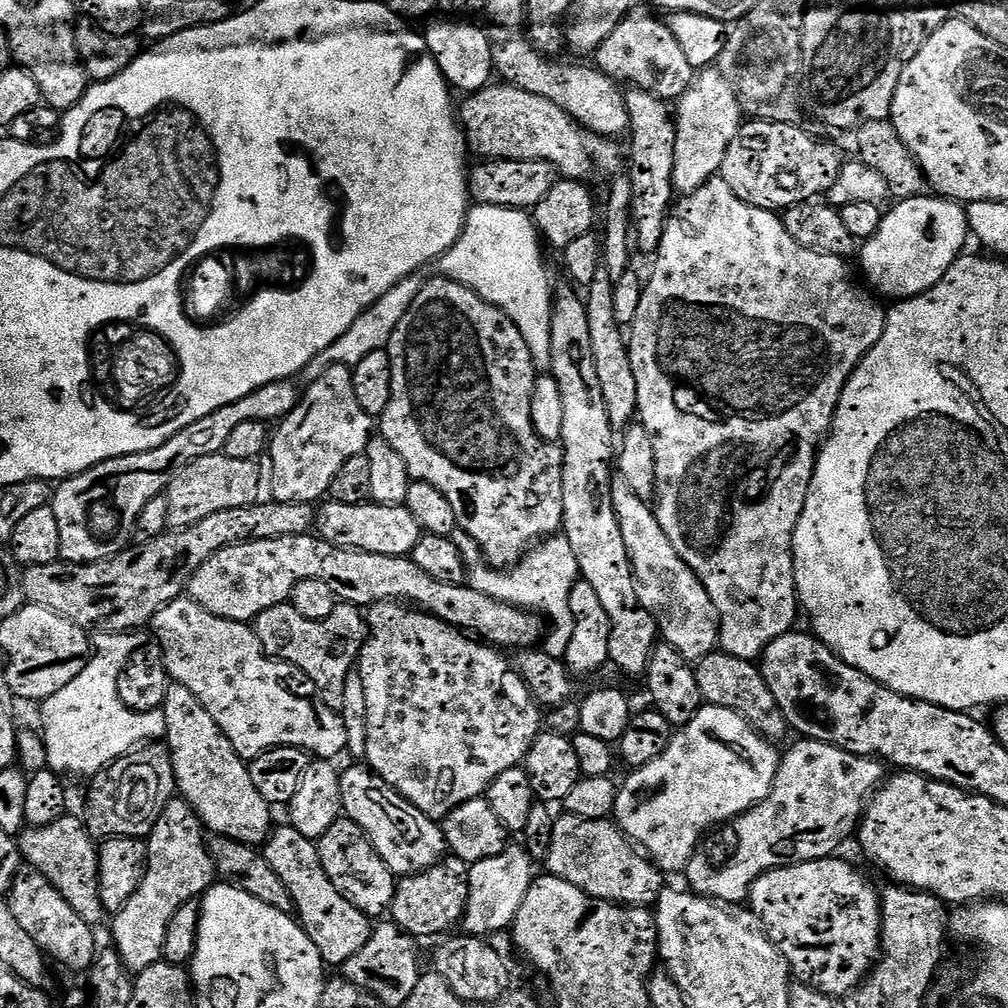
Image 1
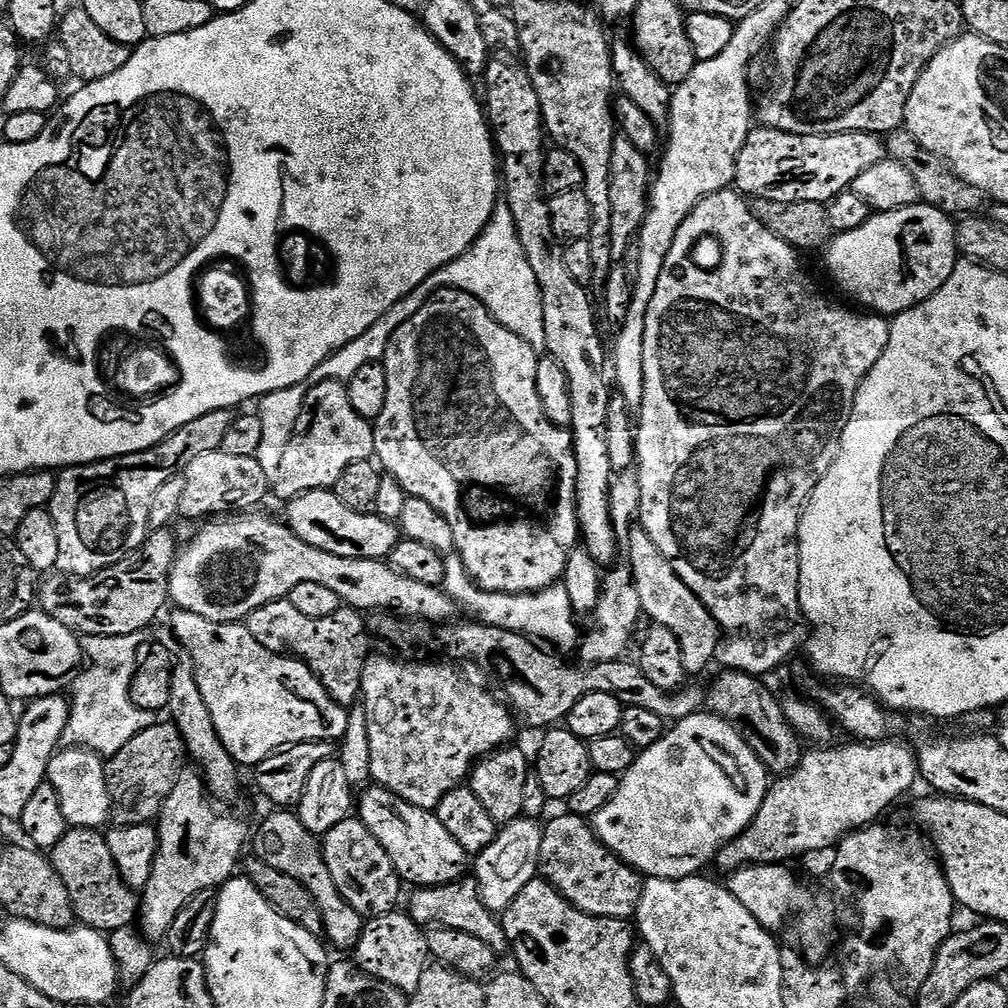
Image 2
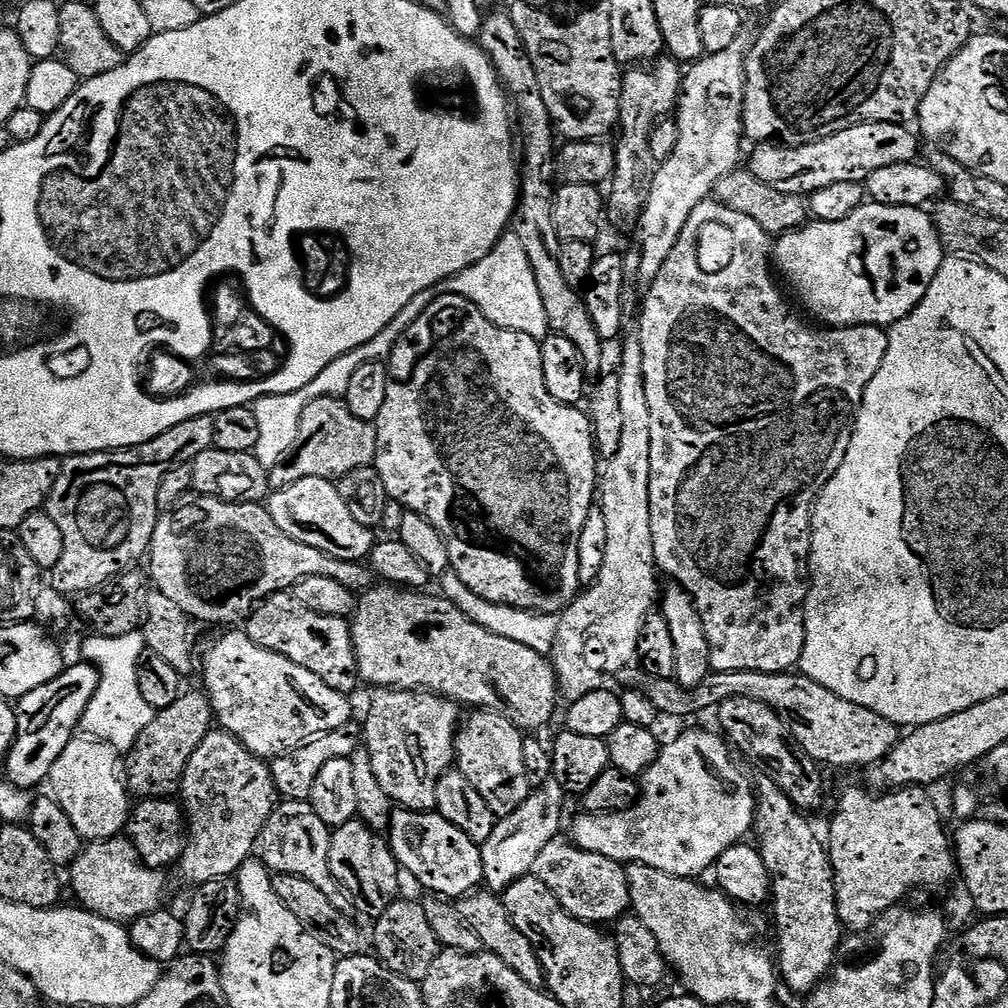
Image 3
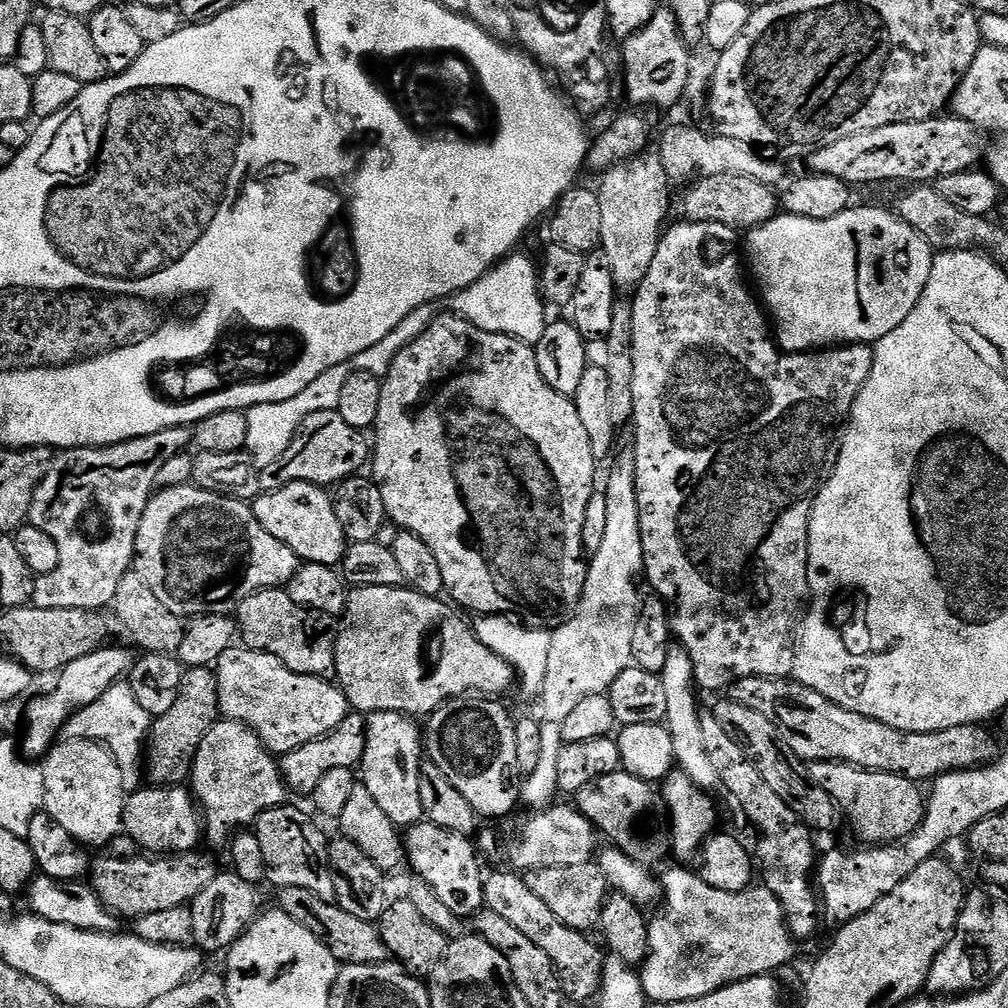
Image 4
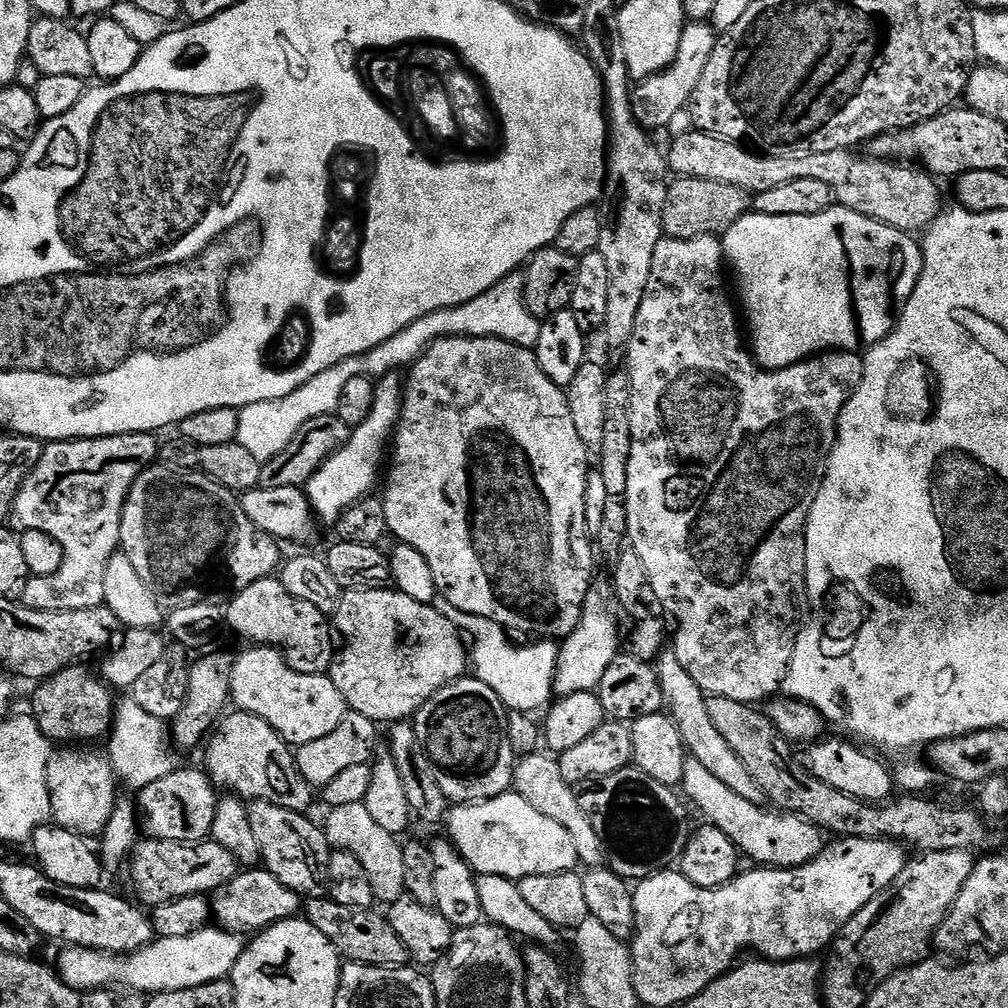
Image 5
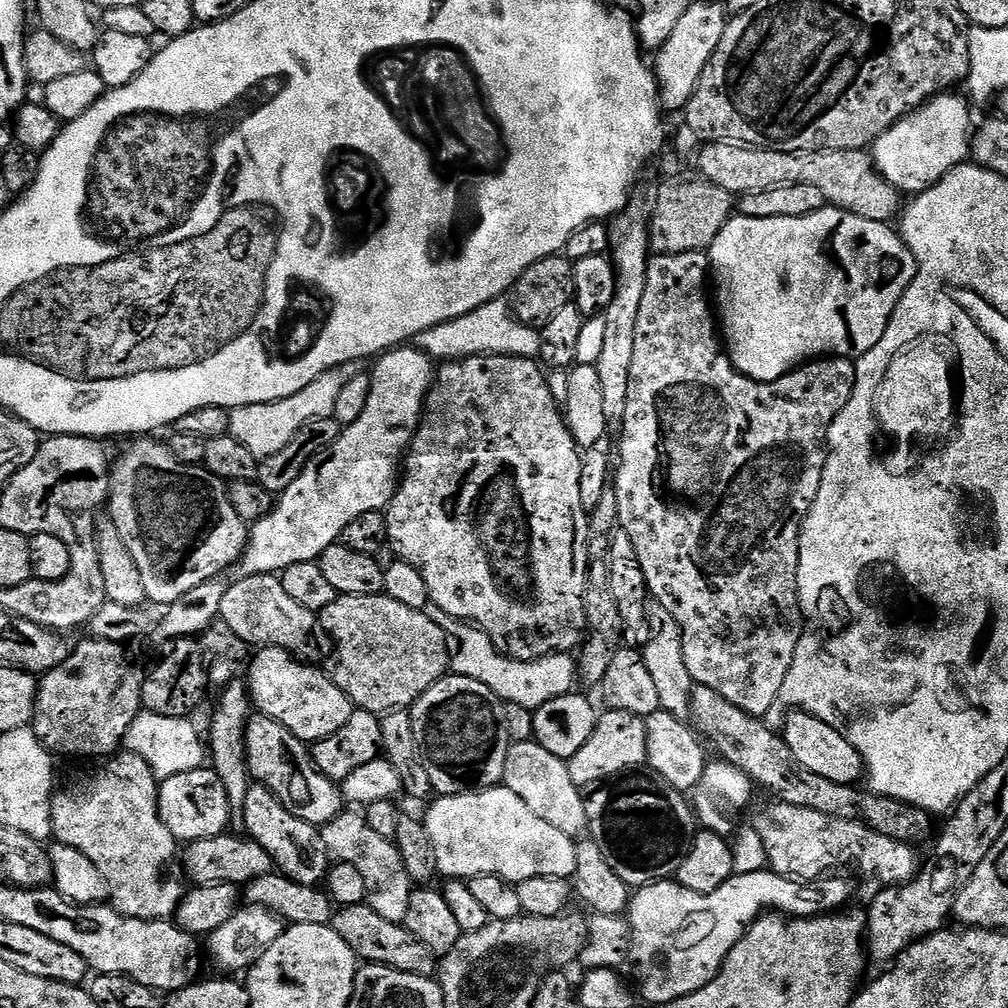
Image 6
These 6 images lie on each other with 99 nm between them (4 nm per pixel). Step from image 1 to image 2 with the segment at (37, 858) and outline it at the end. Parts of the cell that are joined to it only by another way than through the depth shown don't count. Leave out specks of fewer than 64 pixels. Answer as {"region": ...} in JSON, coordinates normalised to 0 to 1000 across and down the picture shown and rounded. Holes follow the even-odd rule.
{"region":[[[68,820],[66,825],[50,843],[50,852],[58,871],[69,887],[75,913],[84,921],[109,927],[113,923],[130,921],[137,913],[137,889],[123,879],[117,867],[113,847],[109,847],[104,826],[93,821]]]}

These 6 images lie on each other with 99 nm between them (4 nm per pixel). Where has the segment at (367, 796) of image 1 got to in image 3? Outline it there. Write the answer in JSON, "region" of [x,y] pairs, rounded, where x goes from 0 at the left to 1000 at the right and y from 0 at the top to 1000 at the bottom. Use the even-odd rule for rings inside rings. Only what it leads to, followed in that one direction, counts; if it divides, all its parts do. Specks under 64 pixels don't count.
{"region":[[[424,804],[416,806],[390,805],[383,817],[383,826],[385,825],[383,837],[388,842],[388,849],[393,853],[394,858],[402,866],[405,864],[422,881],[422,886],[432,887],[444,895],[455,895],[461,889],[471,886],[475,882],[472,880],[477,880],[480,871],[478,851],[476,850],[477,838],[471,837],[460,825],[438,813],[437,810],[428,805],[425,806]]]}

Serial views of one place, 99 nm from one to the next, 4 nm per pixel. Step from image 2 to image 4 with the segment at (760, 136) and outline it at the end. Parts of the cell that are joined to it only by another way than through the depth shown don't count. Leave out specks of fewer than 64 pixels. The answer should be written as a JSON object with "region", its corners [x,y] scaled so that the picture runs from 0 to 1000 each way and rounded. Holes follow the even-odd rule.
{"region":[[[930,113],[924,119],[895,121],[883,125],[871,125],[871,129],[859,129],[855,133],[843,133],[843,137],[831,137],[823,145],[815,145],[805,152],[802,163],[807,172],[815,175],[826,175],[838,179],[842,185],[849,183],[877,183],[880,179],[898,179],[901,185],[917,185],[928,181],[938,173],[950,173],[969,166],[978,151],[978,143],[972,140],[973,128],[967,127],[953,115],[947,113]]]}

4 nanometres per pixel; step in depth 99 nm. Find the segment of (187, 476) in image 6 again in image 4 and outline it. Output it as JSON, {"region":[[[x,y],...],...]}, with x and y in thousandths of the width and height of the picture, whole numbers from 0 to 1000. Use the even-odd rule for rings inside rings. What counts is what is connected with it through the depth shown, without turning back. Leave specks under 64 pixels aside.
{"region":[[[186,479],[176,484],[160,483],[146,493],[135,527],[133,565],[143,574],[145,581],[153,585],[157,597],[161,597],[165,605],[180,613],[226,611],[233,608],[235,601],[248,593],[248,589],[259,587],[261,583],[285,580],[286,575],[292,573],[300,559],[298,553],[284,542],[284,538],[276,538],[272,530],[260,523],[260,518],[252,514],[249,499]]]}

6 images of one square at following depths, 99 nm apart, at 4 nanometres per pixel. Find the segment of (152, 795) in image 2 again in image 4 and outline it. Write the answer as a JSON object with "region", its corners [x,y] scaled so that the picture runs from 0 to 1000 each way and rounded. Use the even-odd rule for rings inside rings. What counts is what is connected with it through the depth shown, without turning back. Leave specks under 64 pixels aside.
{"region":[[[189,662],[186,664],[179,676],[177,696],[165,704],[165,708],[154,711],[150,715],[145,735],[145,770],[155,780],[179,780],[190,769],[190,757],[196,748],[196,740],[200,740],[200,732],[204,732],[204,724],[213,718],[218,710],[218,697],[216,696],[216,677],[213,668],[207,662]]]}

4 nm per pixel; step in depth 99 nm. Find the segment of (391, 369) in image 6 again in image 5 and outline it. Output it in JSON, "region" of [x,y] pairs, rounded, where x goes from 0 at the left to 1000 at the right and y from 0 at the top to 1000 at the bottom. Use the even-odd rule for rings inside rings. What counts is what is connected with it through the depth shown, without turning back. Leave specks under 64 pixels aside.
{"region":[[[396,372],[376,374],[372,378],[371,403],[367,405],[367,411],[363,413],[363,419],[359,419],[354,425],[348,426],[343,439],[326,454],[311,472],[306,475],[304,491],[310,507],[318,521],[332,521],[333,516],[344,504],[351,502],[354,493],[349,492],[348,480],[357,483],[356,491],[361,494],[368,493],[369,483],[373,475],[378,475],[377,459],[382,459],[383,445],[390,436],[393,422],[397,419],[397,404],[401,398],[401,382]]]}

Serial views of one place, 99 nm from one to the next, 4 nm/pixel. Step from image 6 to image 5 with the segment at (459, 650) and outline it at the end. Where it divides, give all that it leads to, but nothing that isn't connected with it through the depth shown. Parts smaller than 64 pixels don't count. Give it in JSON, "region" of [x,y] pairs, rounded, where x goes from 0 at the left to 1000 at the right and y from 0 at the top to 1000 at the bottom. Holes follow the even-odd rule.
{"region":[[[459,610],[457,616],[457,626],[464,630],[466,636],[466,657],[471,672],[482,677],[494,688],[501,702],[528,708],[547,697],[556,647],[551,636],[531,636],[523,638],[526,639],[524,641],[510,641],[504,635],[502,625],[488,614]]]}

